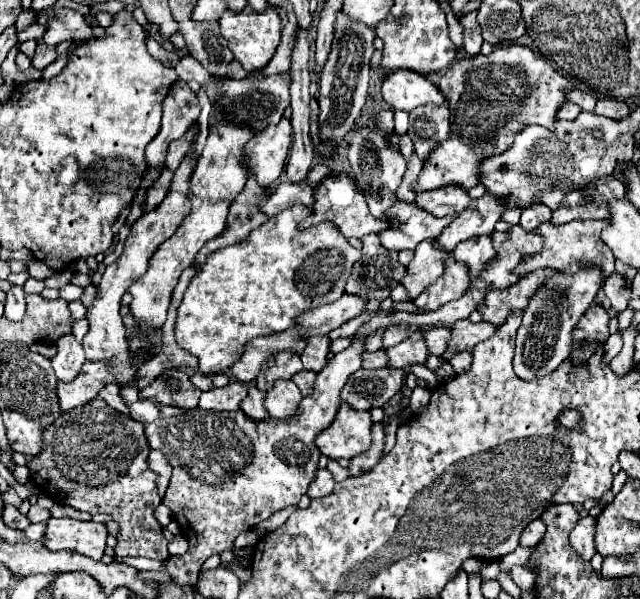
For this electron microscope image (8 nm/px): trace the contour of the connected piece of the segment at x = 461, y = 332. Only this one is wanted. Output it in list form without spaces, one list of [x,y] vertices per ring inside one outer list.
[[[470,319],[458,321],[458,325],[454,325],[454,337],[450,337],[450,349],[442,357],[448,361],[460,351],[472,351],[480,341],[492,337],[496,329],[498,327],[488,321],[480,321],[480,323],[472,323]]]

